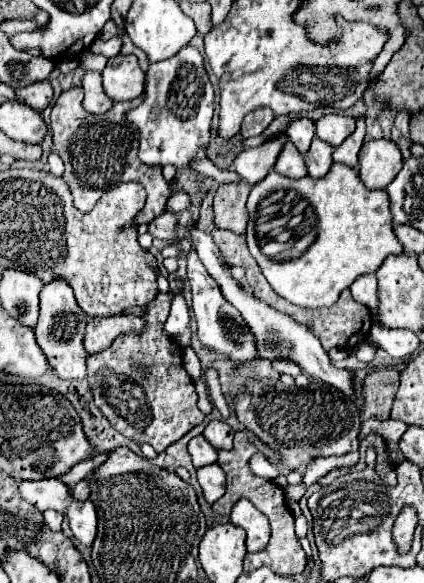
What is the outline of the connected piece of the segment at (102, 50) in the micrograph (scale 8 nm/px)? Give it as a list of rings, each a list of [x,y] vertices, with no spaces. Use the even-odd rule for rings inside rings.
[[[114,36],[110,40],[94,40],[94,44],[90,46],[90,50],[94,54],[104,54],[108,58],[120,54],[120,48],[122,48],[122,38],[120,36]]]

